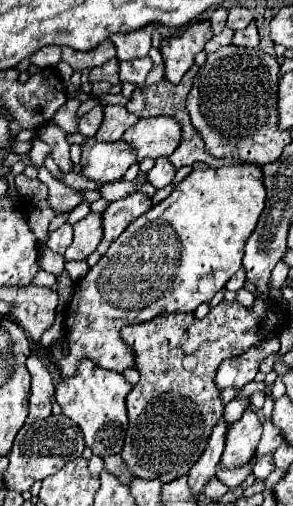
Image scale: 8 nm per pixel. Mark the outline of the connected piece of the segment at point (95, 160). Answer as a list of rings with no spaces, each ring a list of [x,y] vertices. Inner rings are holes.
[[[90,137],[82,145],[82,175],[100,183],[120,181],[136,161],[136,151],[132,151],[124,141],[102,143]]]

